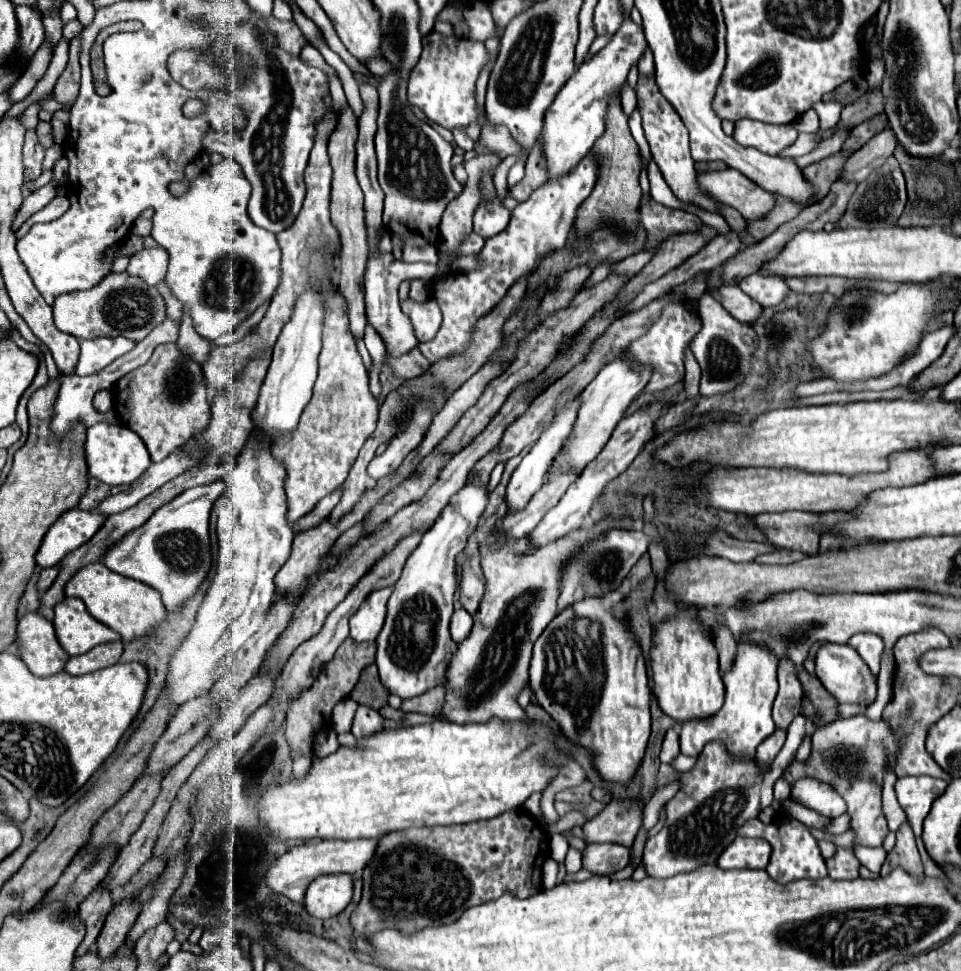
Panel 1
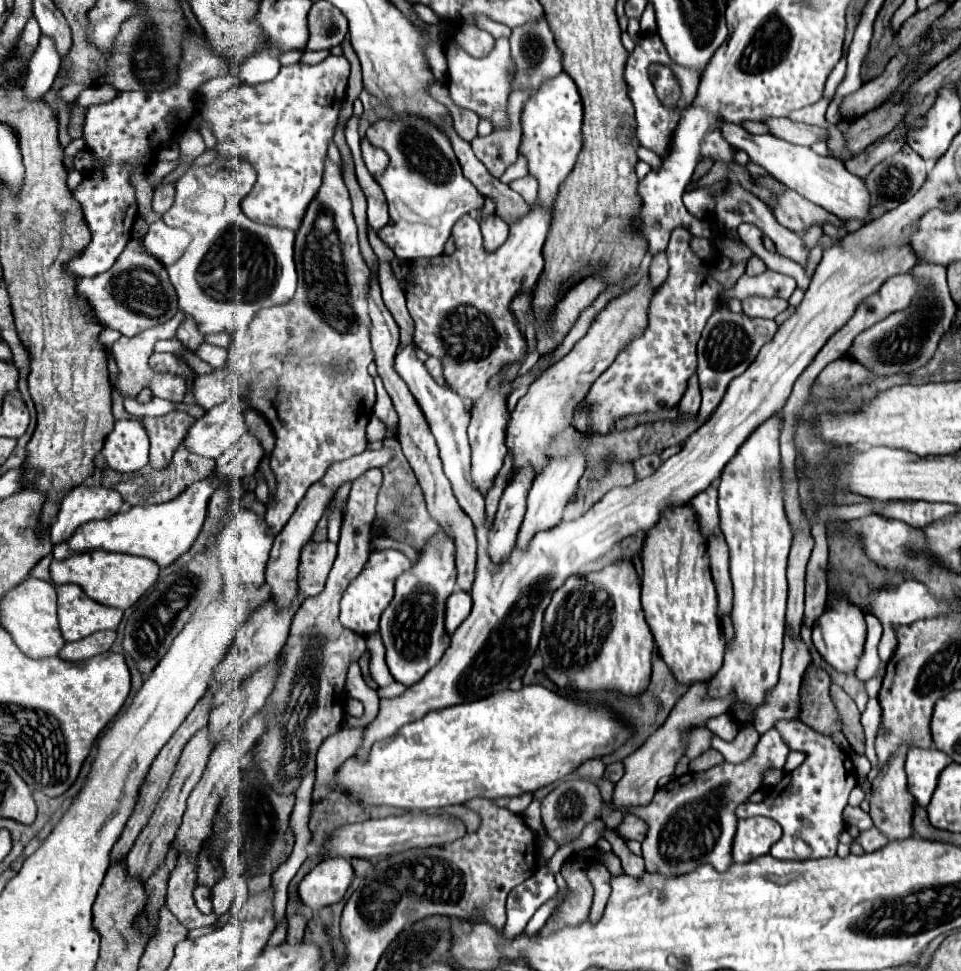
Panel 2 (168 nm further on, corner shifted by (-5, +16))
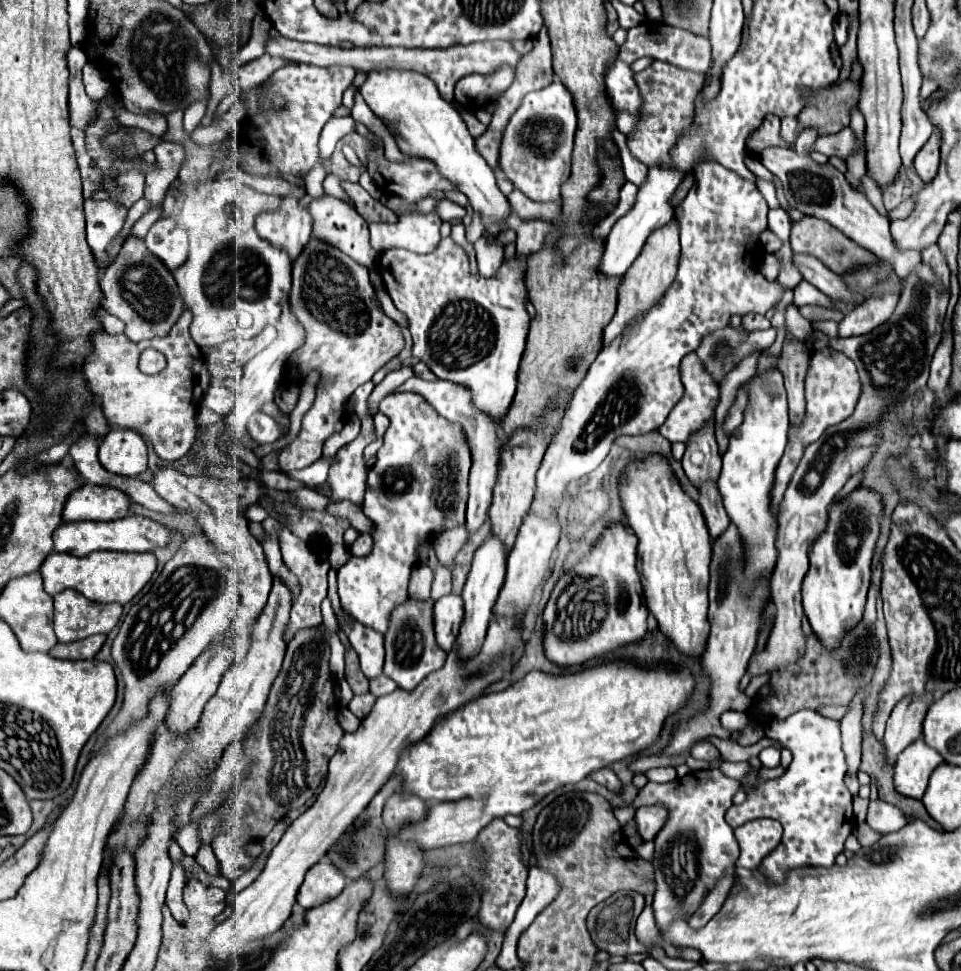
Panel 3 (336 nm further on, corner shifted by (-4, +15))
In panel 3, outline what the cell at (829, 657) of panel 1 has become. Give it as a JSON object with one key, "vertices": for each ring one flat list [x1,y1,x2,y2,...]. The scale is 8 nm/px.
{"vertices":[[858,487,830,507,826,529,808,549,810,569,802,583,802,605,814,633,820,635,828,649,836,649,844,633,862,619,882,517,882,497,866,487]]}

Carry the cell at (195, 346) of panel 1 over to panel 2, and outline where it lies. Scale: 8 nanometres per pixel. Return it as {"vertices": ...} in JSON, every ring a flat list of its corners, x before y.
{"vertices":[[201,342,199,348,195,350,195,354,201,360,205,360,207,364,211,364,213,368,221,368,221,364,225,364,225,360,227,360,227,348,221,348,221,346,215,346,209,342]]}

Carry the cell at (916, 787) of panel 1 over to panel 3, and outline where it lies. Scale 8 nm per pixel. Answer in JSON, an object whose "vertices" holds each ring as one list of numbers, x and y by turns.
{"vertices":[[922,739,908,745,894,763,894,789,900,795,922,799,932,771,942,765,944,759,938,751,928,747]]}

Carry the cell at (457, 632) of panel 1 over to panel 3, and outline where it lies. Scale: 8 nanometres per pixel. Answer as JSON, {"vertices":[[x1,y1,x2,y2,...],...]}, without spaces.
{"vertices":[[450,593,446,597,440,597,434,603,436,643,446,653,452,649,452,645,454,645,454,641,458,637,462,615,464,615,464,603,462,603,462,599,458,595]]}

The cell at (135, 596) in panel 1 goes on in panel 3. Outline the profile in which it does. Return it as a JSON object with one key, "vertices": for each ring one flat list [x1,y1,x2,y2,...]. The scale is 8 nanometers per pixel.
{"vertices":[[94,551,84,557,74,557,68,553,50,553,42,567,44,591,48,595,56,595,64,589,74,589,82,593,90,601,98,603,128,603,132,601,138,591,150,581,152,573,156,571,156,557,154,553,118,553,118,551]]}

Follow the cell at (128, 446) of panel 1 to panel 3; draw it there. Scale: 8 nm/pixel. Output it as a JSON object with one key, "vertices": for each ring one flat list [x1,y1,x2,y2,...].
{"vertices":[[128,429,110,431,98,449,102,467,114,475,136,477,148,469,146,441]]}

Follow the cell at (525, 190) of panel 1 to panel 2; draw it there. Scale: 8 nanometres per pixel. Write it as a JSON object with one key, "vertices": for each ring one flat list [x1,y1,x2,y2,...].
{"vertices":[[528,175,525,176,525,178,513,180,509,186,511,186,515,192,519,192,529,206,534,205,535,198,537,198,538,195,538,182,534,177]]}

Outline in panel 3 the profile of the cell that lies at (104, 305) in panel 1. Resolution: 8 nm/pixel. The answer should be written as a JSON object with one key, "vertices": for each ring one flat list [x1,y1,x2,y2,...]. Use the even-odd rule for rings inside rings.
{"vertices":[[126,237,120,255,116,257,116,263,110,265,100,275,100,289,104,295,100,301,102,309,124,321,126,337,130,337,136,343,142,339,166,337,184,311,184,301,178,293,174,275,166,269,166,265,158,257,154,257,148,251,144,241,138,237],[118,271,120,271,120,283,118,283]]}

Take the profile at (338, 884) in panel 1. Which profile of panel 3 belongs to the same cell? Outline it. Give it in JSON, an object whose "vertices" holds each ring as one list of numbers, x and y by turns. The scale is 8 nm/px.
{"vertices":[[320,861,308,869,306,879,298,889,298,903,304,909,318,907,340,895,344,885,346,877,330,861]]}

